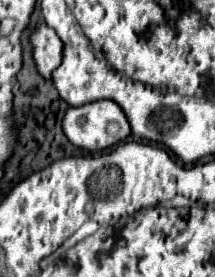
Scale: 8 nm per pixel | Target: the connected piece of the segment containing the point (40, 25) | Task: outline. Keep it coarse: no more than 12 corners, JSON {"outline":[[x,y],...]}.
{"outline":[[45,22],[29,36],[43,78],[61,60],[61,40]]}

